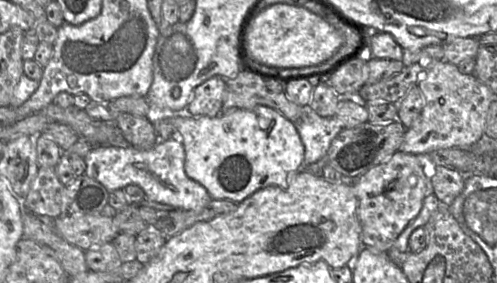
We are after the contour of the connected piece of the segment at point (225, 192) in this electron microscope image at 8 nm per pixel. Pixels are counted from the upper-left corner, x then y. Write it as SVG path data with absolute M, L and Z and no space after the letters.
M268 106L228 110L216 117L194 117L186 111L149 107L148 119L151 122L169 121L173 125L177 138L184 146L186 175L200 183L212 199L229 199L239 204L265 187L288 188L292 177L304 166L304 145L295 124Z

